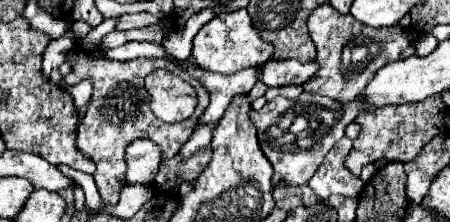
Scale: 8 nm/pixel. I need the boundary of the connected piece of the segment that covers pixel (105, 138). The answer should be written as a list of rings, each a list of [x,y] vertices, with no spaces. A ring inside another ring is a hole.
[[[75,44],[75,48],[67,52],[71,74],[63,78],[63,84],[73,86],[85,78],[93,80],[93,94],[89,100],[87,112],[77,126],[77,148],[87,158],[91,158],[97,166],[93,178],[95,178],[101,202],[105,206],[117,206],[119,192],[125,186],[127,166],[125,166],[123,156],[125,156],[127,144],[131,144],[137,138],[147,138],[147,140],[153,140],[161,148],[161,160],[173,158],[181,150],[181,146],[191,138],[197,118],[203,114],[203,110],[209,104],[209,96],[207,96],[207,90],[195,78],[191,78],[191,84],[197,90],[197,98],[199,98],[195,112],[183,122],[169,124],[163,120],[155,120],[155,114],[151,112],[151,100],[147,100],[145,76],[157,68],[169,66],[169,62],[155,60],[155,58],[135,58],[135,60],[119,62],[119,60],[109,60],[103,56],[93,56],[95,52],[97,50],[81,50],[81,46]]]

